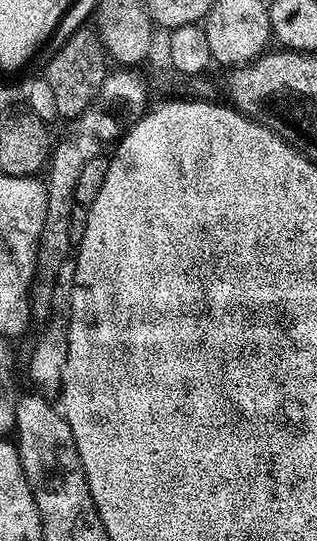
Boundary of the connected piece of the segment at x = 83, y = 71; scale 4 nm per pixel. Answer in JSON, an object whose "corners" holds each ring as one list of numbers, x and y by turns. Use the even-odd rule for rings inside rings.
{"corners":[[95,29,76,30,56,50,56,55,48,62,48,67,42,70,42,77,48,81,54,91,54,100,58,103,60,118,71,120,79,118,86,108,98,96,106,76,110,73,110,59,105,51,104,43]]}

